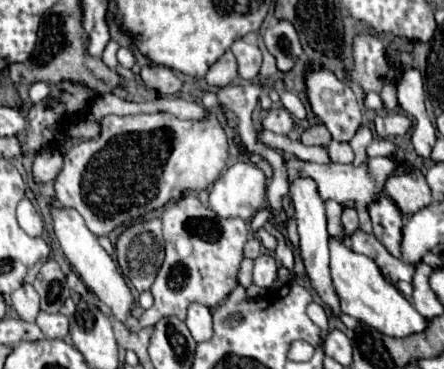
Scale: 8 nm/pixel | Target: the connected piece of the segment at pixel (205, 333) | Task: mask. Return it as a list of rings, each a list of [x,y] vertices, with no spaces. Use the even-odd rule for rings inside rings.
[[[191,304],[185,320],[191,336],[195,342],[207,342],[213,336],[213,324],[211,324],[211,310],[201,304]]]

